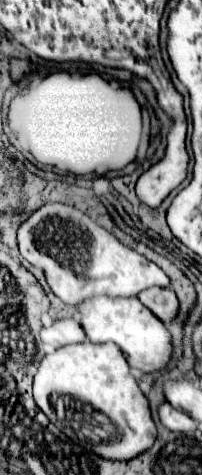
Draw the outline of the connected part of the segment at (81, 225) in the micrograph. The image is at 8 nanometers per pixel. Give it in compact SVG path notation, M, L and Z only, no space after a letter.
M48 202L28 216L18 228L18 250L46 276L52 292L66 304L76 306L88 296L136 296L138 292L170 284L168 276L148 258L124 246L116 236L98 226L88 214L60 202Z

